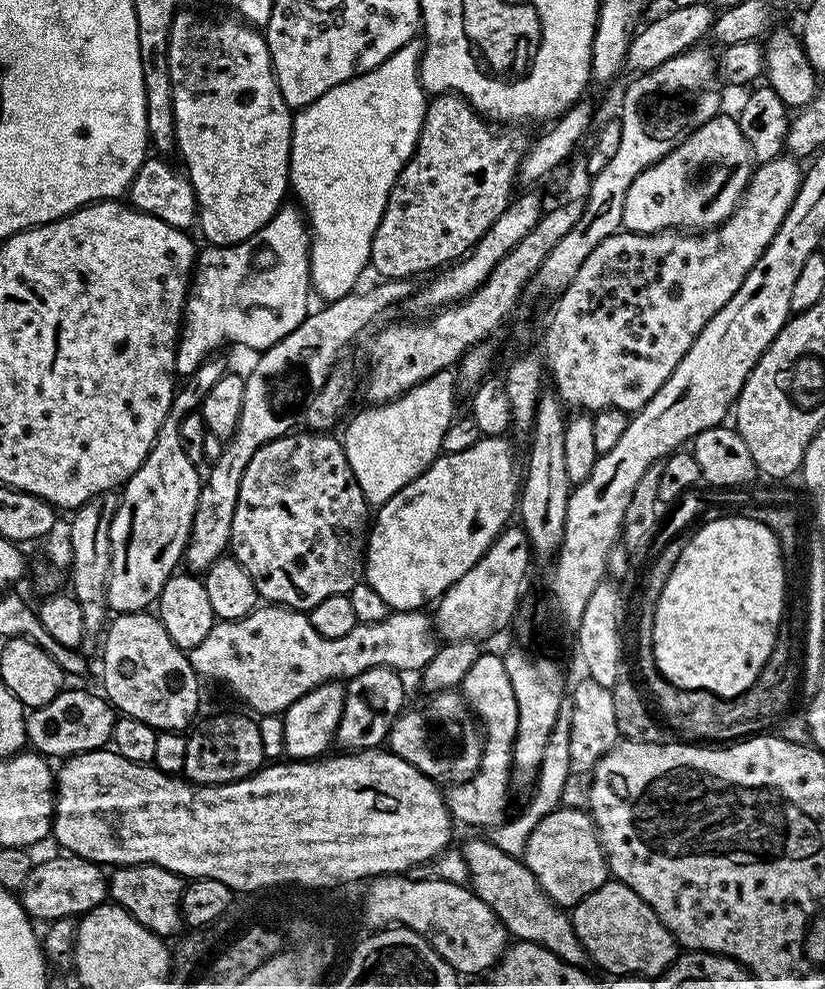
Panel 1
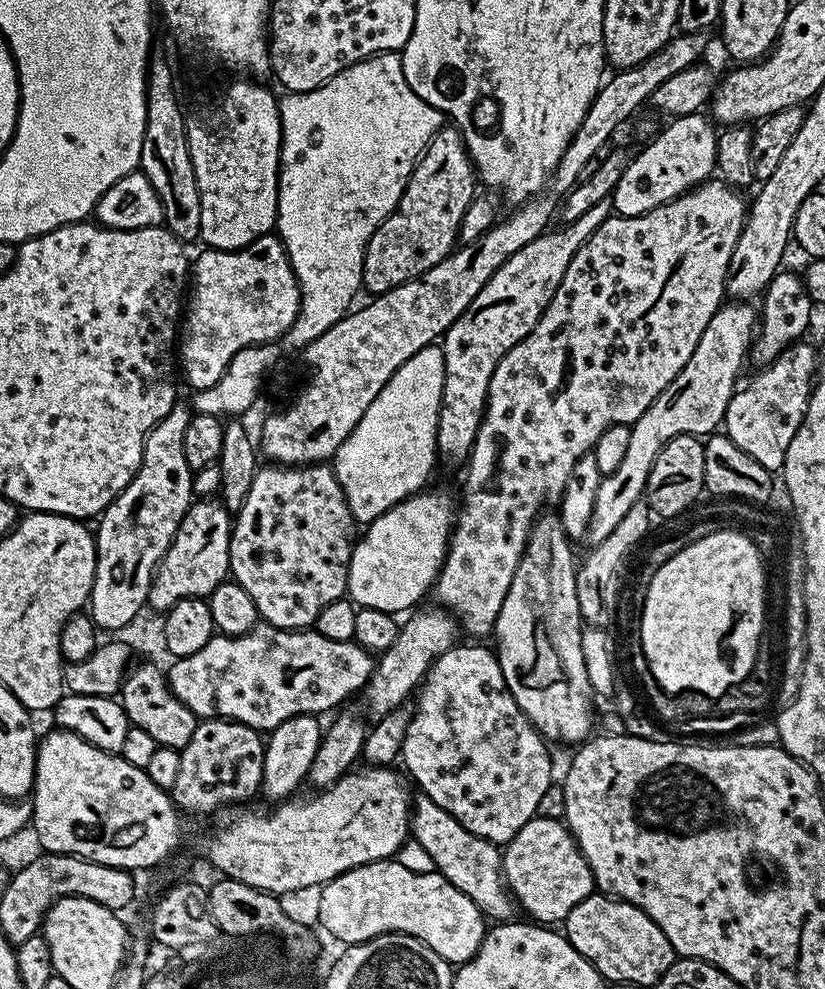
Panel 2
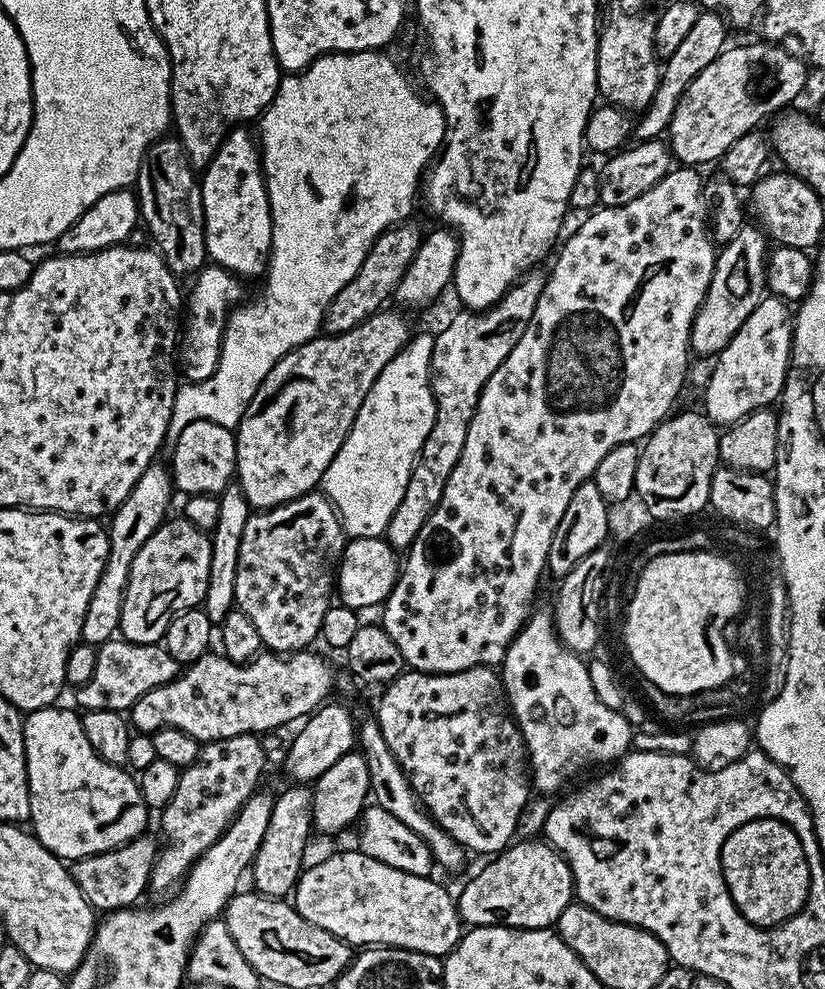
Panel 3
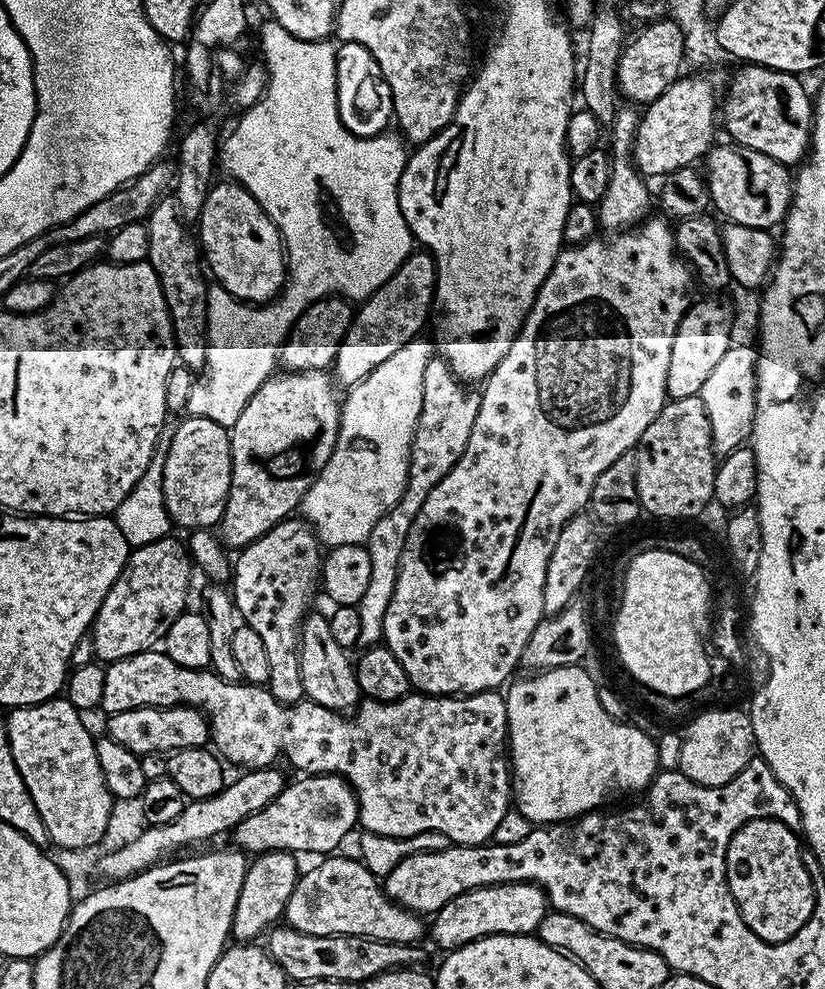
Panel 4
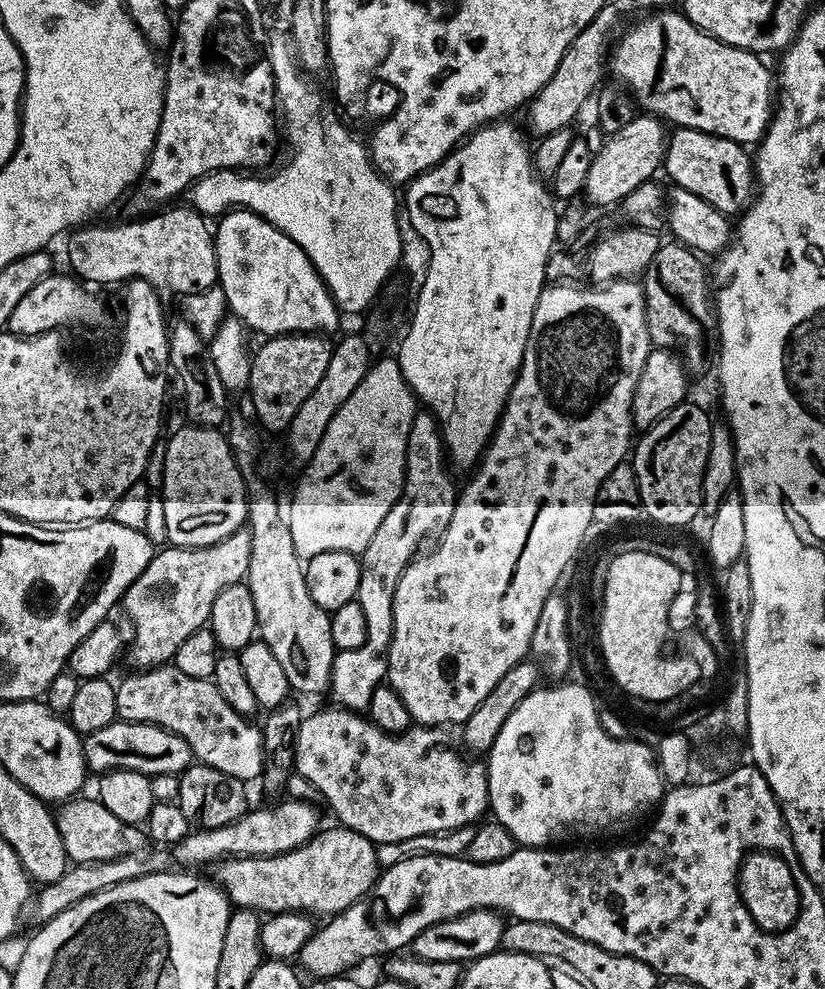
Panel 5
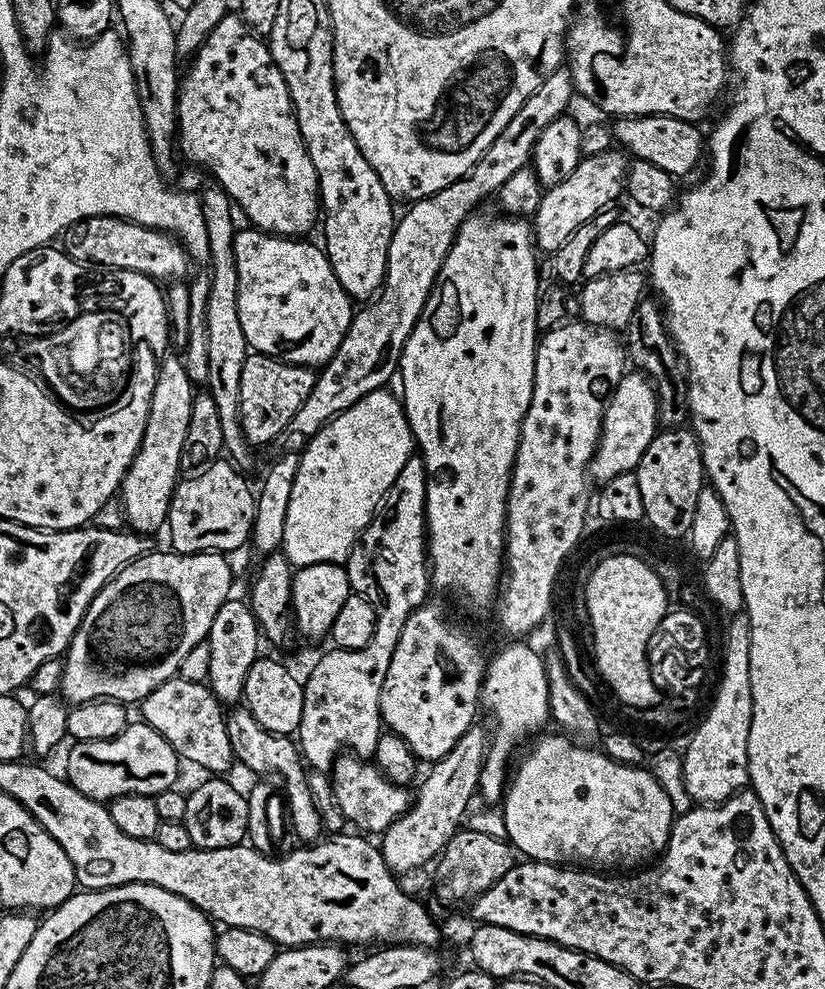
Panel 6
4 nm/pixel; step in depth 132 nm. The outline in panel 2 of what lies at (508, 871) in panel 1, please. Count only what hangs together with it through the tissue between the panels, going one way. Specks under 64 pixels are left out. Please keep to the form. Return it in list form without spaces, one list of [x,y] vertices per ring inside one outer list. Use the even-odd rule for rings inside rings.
[[[423,794],[417,797],[410,804],[410,836],[433,859],[435,871],[462,890],[462,894],[466,894],[489,921],[511,921],[515,917],[512,915],[518,912],[518,905],[504,882],[501,849],[486,838],[478,838],[478,834],[470,834],[458,818],[446,814],[446,810],[430,797]]]

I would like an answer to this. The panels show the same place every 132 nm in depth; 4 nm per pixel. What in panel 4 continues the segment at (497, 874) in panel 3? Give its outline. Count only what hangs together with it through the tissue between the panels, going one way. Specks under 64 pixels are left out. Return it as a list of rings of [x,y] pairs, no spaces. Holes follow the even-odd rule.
[[[491,884],[475,888],[442,906],[431,917],[430,936],[443,950],[461,948],[483,936],[527,936],[549,911],[548,897],[539,884]]]

